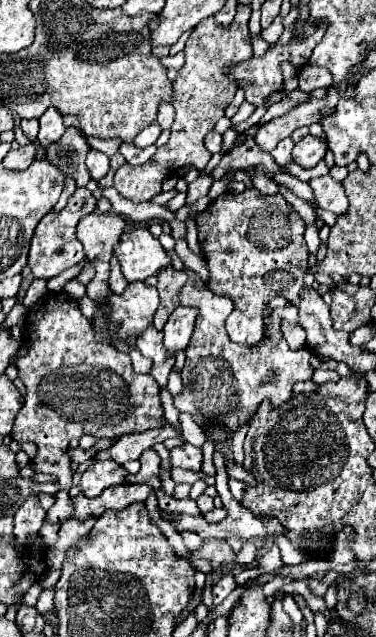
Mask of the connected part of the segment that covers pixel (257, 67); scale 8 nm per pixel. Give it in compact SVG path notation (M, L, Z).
M316 22L316 32L310 34L308 38L304 38L302 42L298 42L298 44L294 44L294 42L290 42L290 44L280 44L280 42L278 42L278 44L270 46L264 56L260 56L260 58L252 56L250 60L236 64L234 68L232 68L232 66L226 66L224 72L228 74L228 78L232 78L234 82L238 82L240 88L244 88L246 102L250 102L250 104L254 104L256 107L262 106L270 94L274 94L274 92L284 92L284 76L282 76L280 64L282 64L282 62L290 62L296 70L302 70L304 66L308 66L308 58L310 58L314 46L316 46L316 44L320 42L320 38L324 36L324 30L326 30L326 28L328 28L328 22Z

